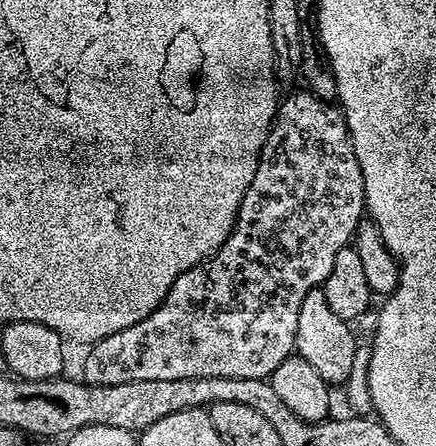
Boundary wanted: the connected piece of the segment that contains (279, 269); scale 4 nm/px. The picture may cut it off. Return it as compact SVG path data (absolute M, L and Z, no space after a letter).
M308 91L302 93L293 93L289 98L282 100L277 107L277 114L273 117L273 126L269 128L267 139L261 148L261 155L257 159L255 167L255 179L251 179L251 187L247 187L247 191L243 195L243 203L239 203L239 211L237 218L233 224L233 234L229 236L223 243L223 247L219 247L205 261L199 262L195 267L191 267L187 271L183 271L183 275L179 275L179 279L175 279L175 283L171 283L171 291L167 291L167 295L163 299L163 303L159 303L159 307L155 311L151 311L151 315L147 315L147 319L143 319L139 323L135 323L135 327L127 327L123 331L115 331L115 335L107 335L107 339L102 341L94 341L88 346L85 357L85 374L83 380L86 385L118 385L119 383L135 383L139 379L259 379L264 377L269 379L275 371L275 367L279 367L279 363L283 363L288 359L295 349L295 331L299 327L299 306L303 304L303 298L307 295L307 291L324 286L327 275L331 275L331 266L335 263L335 255L339 250L346 248L354 240L354 233L357 232L357 226L361 224L365 212L365 192L363 191L363 173L359 171L359 159L355 159L355 151L353 144L349 138L349 132L345 126L345 117L342 115L340 108L336 104L320 101L315 94Z

